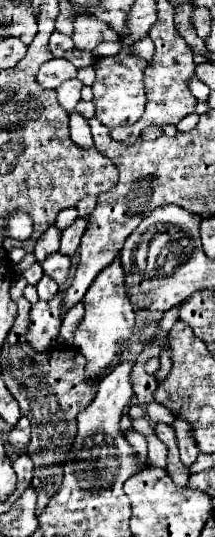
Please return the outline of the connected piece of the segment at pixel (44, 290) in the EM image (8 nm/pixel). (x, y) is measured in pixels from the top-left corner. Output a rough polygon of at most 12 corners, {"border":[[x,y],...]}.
{"border":[[44,277],[36,283],[38,297],[46,301],[60,291],[56,281]]}

